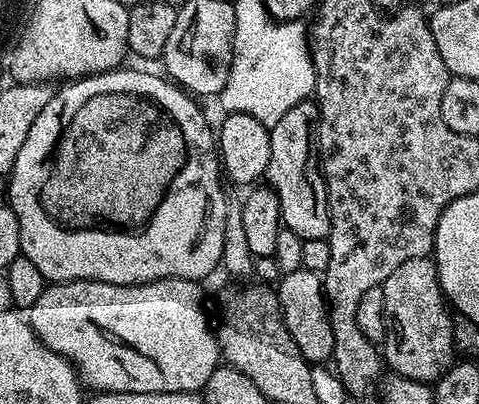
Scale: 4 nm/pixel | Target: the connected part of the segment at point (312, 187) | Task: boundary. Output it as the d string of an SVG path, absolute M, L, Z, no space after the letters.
M308 100L295 104L285 116L273 127L270 127L269 164L265 175L270 189L274 190L281 204L283 226L292 234L301 236L305 240L321 240L331 233L331 213L327 211L327 182L323 178L322 169L317 165L317 142L313 137L313 123L319 117L319 107L314 101Z

